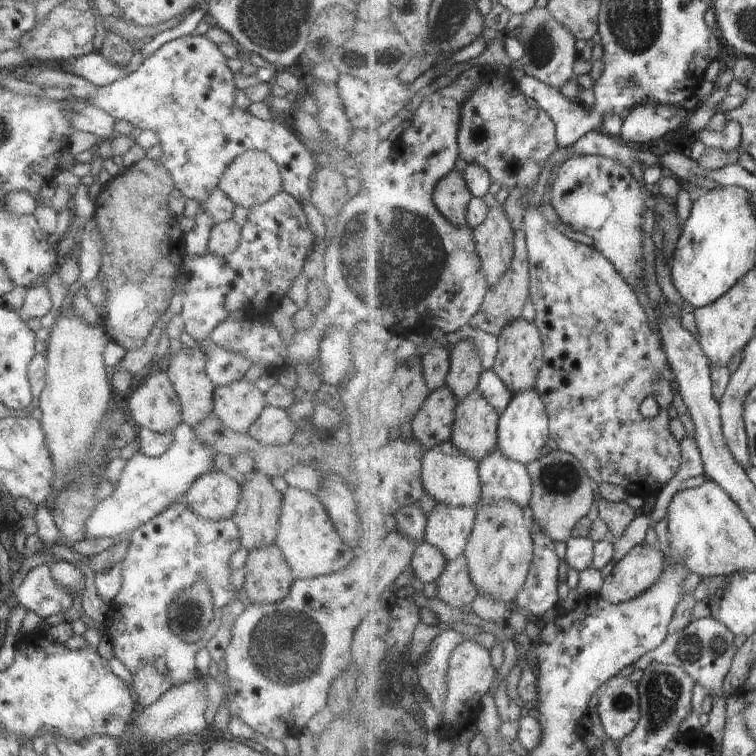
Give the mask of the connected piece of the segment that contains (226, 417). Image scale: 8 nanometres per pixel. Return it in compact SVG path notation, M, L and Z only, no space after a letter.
M244 379L229 386L216 387L212 416L236 433L248 433L267 407L266 396L256 385Z

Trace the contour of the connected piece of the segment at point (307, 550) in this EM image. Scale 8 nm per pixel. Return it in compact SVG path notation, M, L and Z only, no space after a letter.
M289 487L281 496L281 514L275 546L280 550L295 579L310 579L330 575L344 569L356 557L335 532L331 516L315 495Z

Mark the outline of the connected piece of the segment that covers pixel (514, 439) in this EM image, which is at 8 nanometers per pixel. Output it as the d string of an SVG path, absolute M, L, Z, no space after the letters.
M537 389L514 396L511 406L502 414L499 448L512 461L532 465L540 461L544 447L552 443L551 418Z

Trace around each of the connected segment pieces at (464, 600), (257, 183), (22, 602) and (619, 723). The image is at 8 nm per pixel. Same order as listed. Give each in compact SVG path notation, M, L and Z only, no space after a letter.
M466 556L448 561L447 570L438 581L439 599L456 609L470 609L479 598L479 591L471 578Z
M250 150L239 155L224 172L217 187L235 207L252 209L271 200L283 190L278 166L267 153Z
M48 564L32 568L15 592L18 605L34 612L42 620L65 612L73 602L72 596L53 582Z
M612 678L599 694L598 713L607 735L616 744L627 738L641 720L641 691L630 678Z

